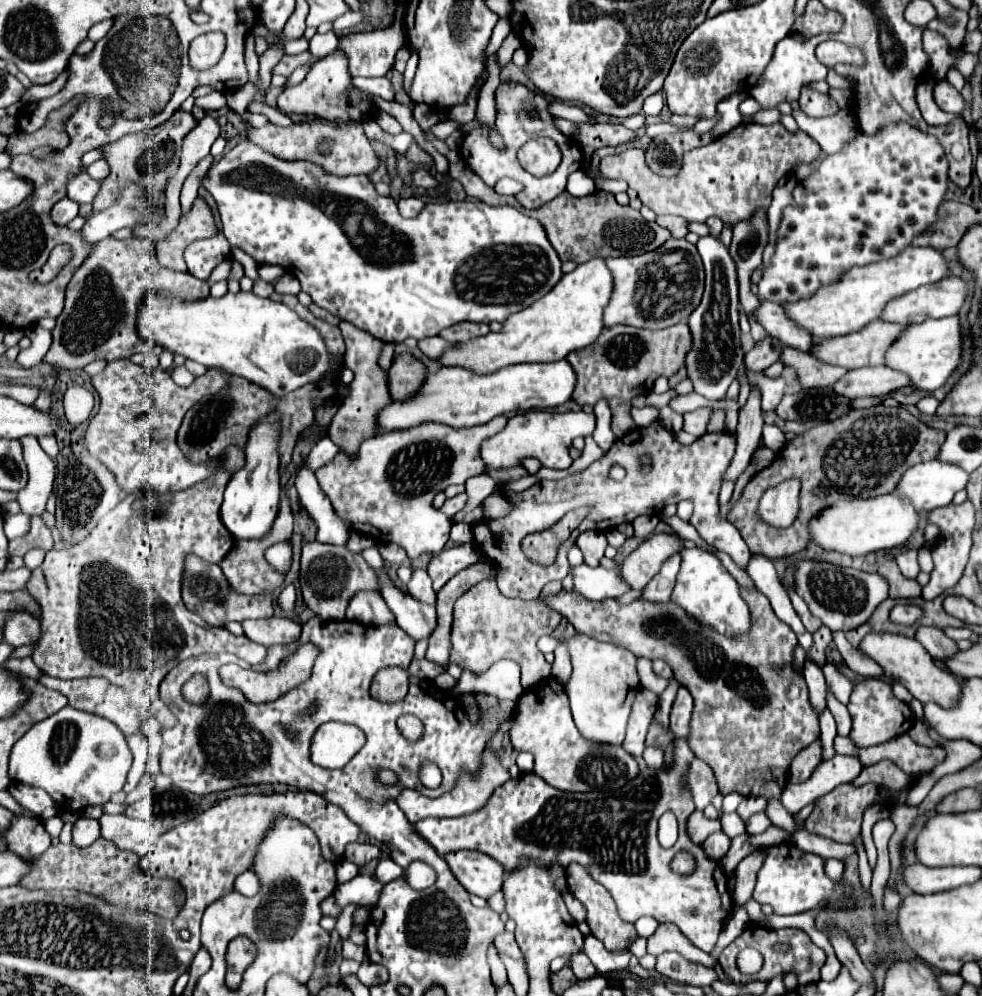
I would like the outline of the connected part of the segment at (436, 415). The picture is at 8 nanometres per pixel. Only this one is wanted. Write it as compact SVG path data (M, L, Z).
M566 359L554 363L520 363L502 367L490 375L478 375L466 367L442 367L438 373L430 373L426 387L418 399L410 403L394 401L390 407L380 411L380 431L388 429L406 429L416 427L424 421L440 421L454 429L482 425L510 411L528 411L528 409L548 409L558 407L570 401L576 387L576 373Z

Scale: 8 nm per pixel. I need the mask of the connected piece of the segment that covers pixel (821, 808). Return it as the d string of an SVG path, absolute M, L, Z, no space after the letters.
M850 783L836 787L834 791L830 791L828 795L820 797L814 803L810 817L804 821L804 829L808 833L828 837L836 843L852 843L860 835L860 823L862 823L864 811L872 805L880 805L882 809L892 809L896 805L896 801L894 801L890 789L886 789L882 785L874 785L874 783L868 783L864 787L854 787Z

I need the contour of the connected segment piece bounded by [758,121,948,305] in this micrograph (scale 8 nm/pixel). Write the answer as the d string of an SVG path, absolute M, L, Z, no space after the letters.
M888 123L884 127L880 127L874 135L866 135L866 133L856 133L854 139L850 139L838 153L834 155L826 155L822 159L822 163L818 165L818 169L814 173L810 173L806 179L802 179L796 189L792 191L792 199L794 205L788 205L782 211L782 221L780 227L776 231L776 249L774 255L770 257L770 263L766 267L762 267L762 279L758 283L758 297L760 301L770 301L770 303L778 303L778 305L786 305L786 303L796 303L800 299L808 299L810 295L814 295L820 287L824 285L832 285L838 283L840 277L850 271L856 265L868 265L868 263L878 263L890 257L900 255L906 247L912 245L912 239L920 233L924 233L928 227L932 227L938 221L938 209L946 199L946 191L948 191L948 157L944 147L938 143L938 139L934 135L928 135L924 131L920 131L918 127L912 127L908 123Z

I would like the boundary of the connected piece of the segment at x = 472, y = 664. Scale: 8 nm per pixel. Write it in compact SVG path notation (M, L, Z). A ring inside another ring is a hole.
M484 579L464 593L454 605L450 661L482 673L498 659L514 659L522 667L522 687L530 689L534 683L546 679L552 669L538 651L536 641L542 635L550 635L560 619L562 615L546 607L542 601L508 599L500 593L496 579Z

